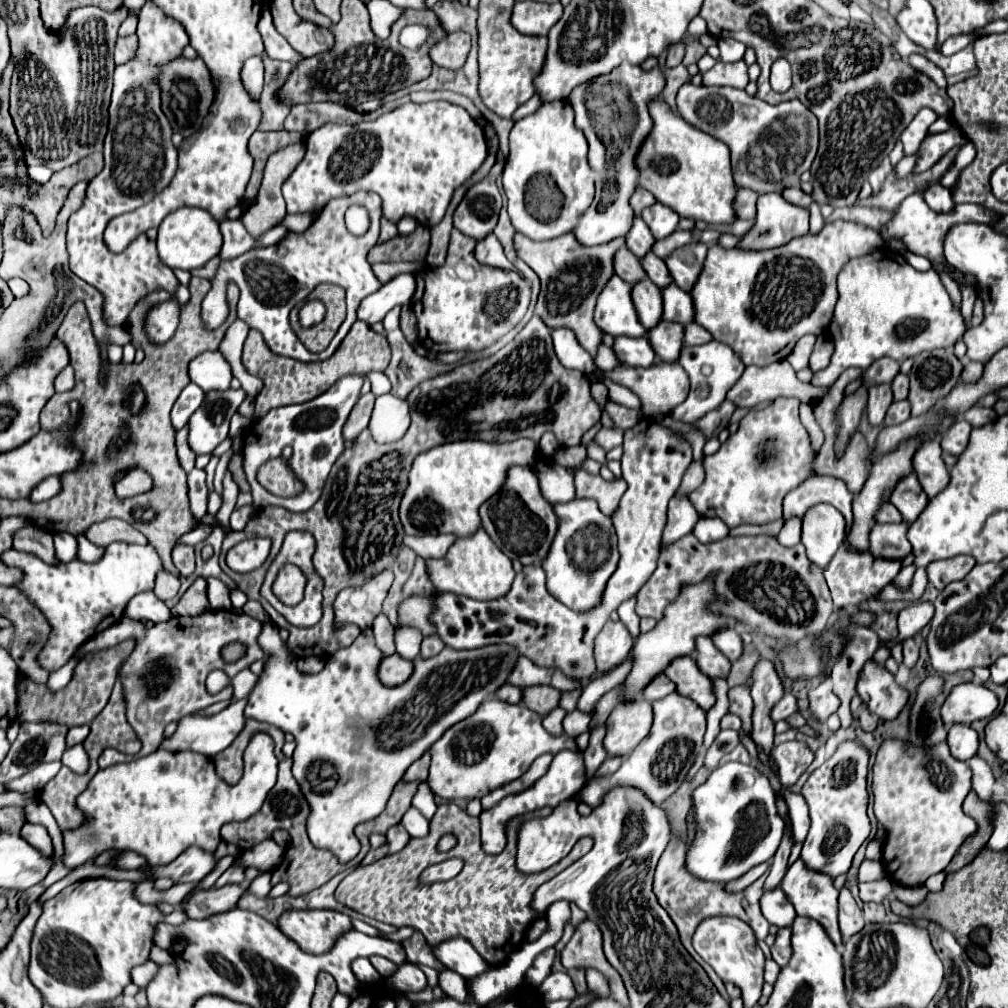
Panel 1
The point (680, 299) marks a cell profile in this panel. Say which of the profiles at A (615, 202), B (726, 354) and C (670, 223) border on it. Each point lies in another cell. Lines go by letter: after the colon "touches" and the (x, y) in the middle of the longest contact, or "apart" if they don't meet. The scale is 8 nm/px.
A: apart
B: apart
C: apart

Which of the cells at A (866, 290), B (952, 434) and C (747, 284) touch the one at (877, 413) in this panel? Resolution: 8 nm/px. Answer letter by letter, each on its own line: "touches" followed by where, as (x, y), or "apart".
A: apart
B: apart
C: apart

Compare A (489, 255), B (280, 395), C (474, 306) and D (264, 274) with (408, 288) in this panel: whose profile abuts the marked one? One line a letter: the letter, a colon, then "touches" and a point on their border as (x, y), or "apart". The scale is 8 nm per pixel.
A: apart
B: touches (363, 321)
C: touches (414, 288)
D: touches (364, 298)

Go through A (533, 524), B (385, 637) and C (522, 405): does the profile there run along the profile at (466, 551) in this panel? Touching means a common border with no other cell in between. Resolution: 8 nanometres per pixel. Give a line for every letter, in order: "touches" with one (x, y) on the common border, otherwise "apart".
A: touches (495, 543)
B: apart
C: apart

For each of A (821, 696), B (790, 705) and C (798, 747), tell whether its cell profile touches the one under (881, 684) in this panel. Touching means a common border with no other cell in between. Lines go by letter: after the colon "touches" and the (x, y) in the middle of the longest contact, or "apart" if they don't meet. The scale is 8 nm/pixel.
A: apart
B: apart
C: apart

